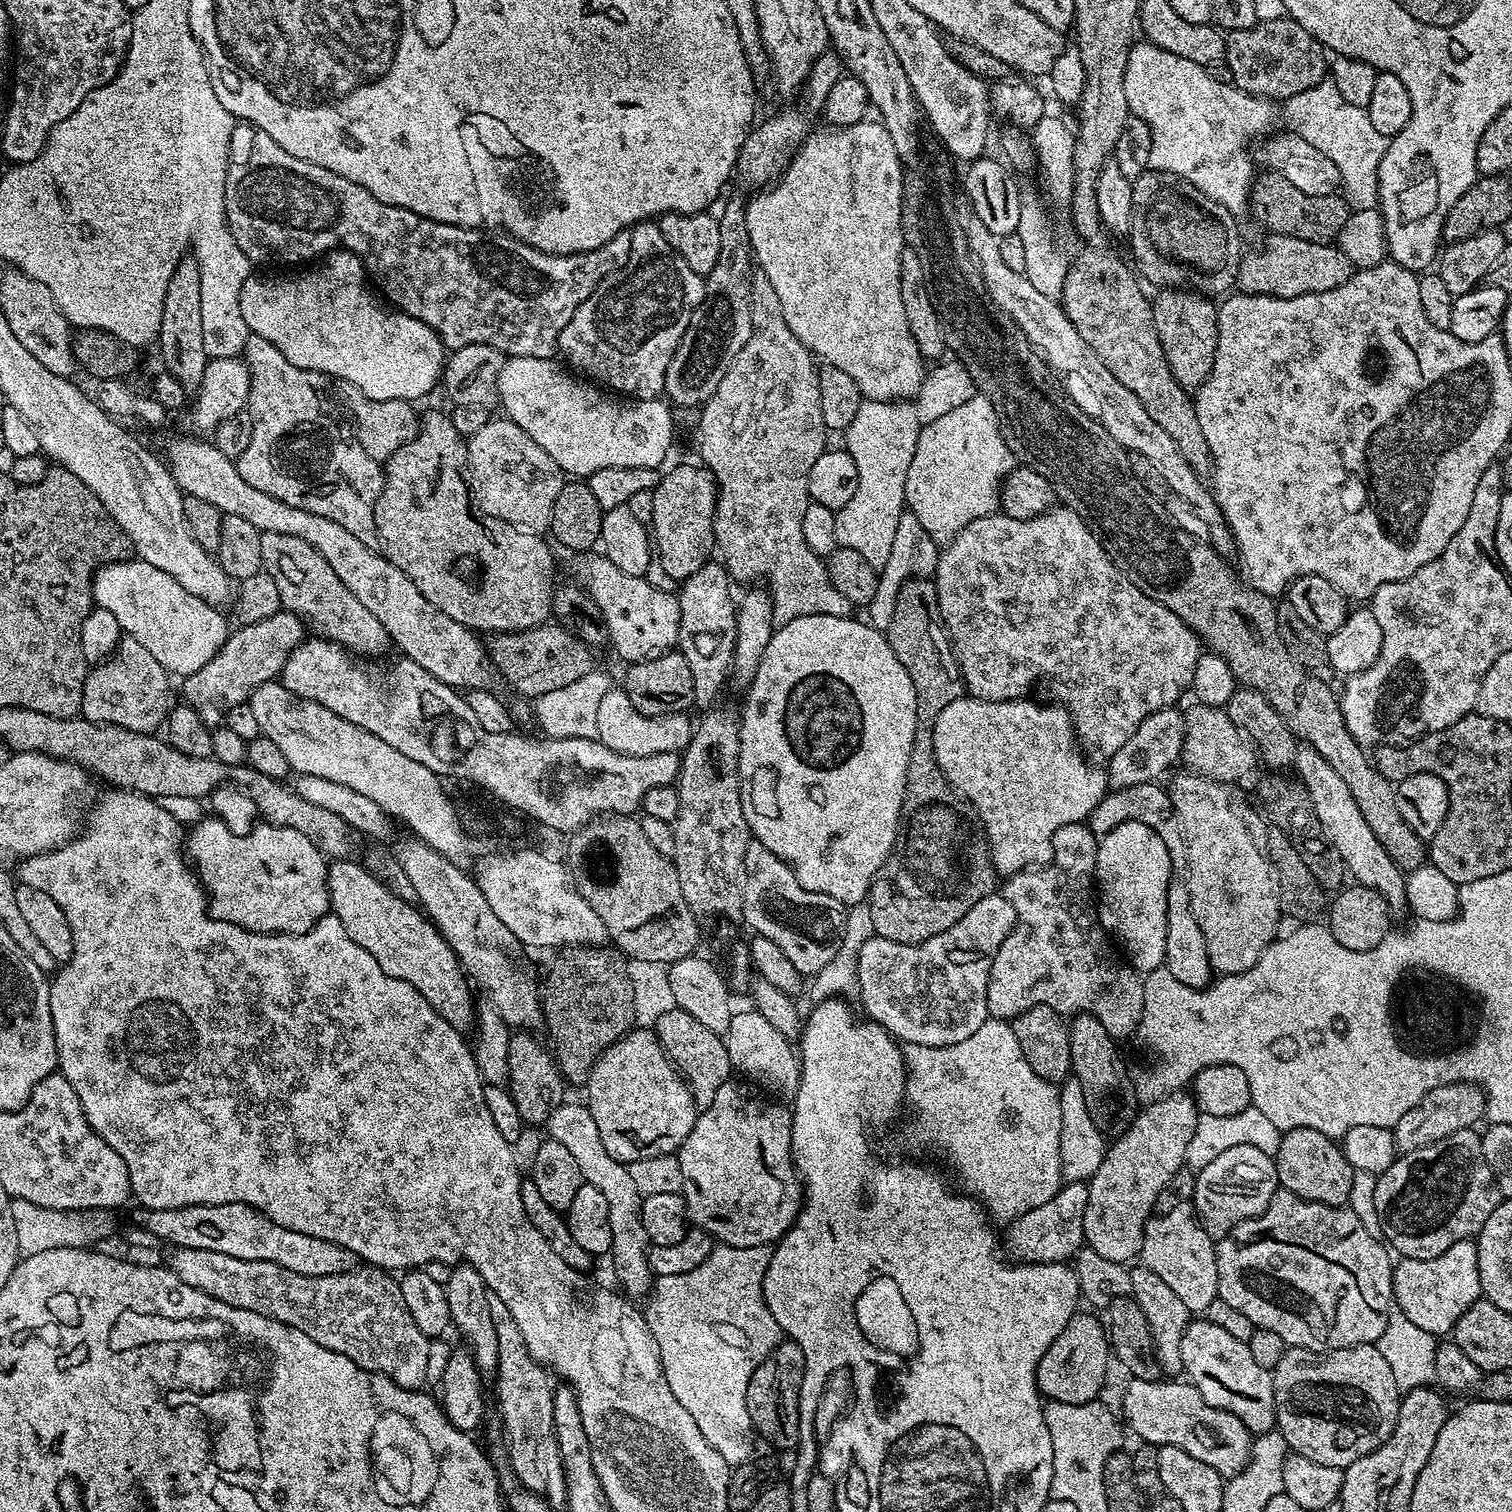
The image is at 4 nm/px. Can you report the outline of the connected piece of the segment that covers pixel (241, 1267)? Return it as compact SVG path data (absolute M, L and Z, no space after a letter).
M177 1248L172 1254L170 1267L188 1286L194 1286L230 1306L254 1310L294 1330L300 1330L302 1334L306 1334L306 1338L314 1338L318 1346L326 1346L326 1350L346 1354L346 1358L350 1358L358 1366L382 1374L398 1386L413 1390L425 1387L424 1384L428 1380L426 1358L429 1337L424 1336L422 1330L418 1330L418 1325L414 1323L414 1318L410 1318L410 1310L406 1310L406 1298L402 1298L397 1277L385 1269L357 1266L351 1272L343 1272L338 1276L314 1278L294 1274L294 1270L286 1270L274 1262L230 1258L230 1254L218 1254L214 1250Z

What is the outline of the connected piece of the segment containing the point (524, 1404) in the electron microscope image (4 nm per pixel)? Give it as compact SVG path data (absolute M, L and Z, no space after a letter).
M497 1303L492 1309L494 1330L498 1334L498 1366L496 1380L496 1408L500 1411L500 1424L504 1427L504 1444L508 1447L508 1460L517 1476L519 1487L529 1492L543 1493L544 1476L536 1463L540 1460L540 1443L553 1435L554 1429L554 1384L548 1381L549 1373L543 1364L532 1357L518 1322L510 1318L510 1310Z

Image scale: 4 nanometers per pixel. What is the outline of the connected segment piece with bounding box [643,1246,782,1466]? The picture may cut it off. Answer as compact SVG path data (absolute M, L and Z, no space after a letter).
M713 1247L710 1258L706 1258L706 1262L702 1262L702 1266L698 1266L698 1270L690 1270L690 1274L674 1274L673 1276L659 1277L657 1284L647 1297L646 1303L648 1303L648 1308L645 1307L643 1309L644 1320L648 1323L649 1330L652 1331L654 1338L658 1342L660 1361L664 1367L664 1377L670 1386L670 1390L674 1390L674 1398L678 1398L678 1402L682 1402L682 1406L688 1411L690 1418L694 1418L694 1422L698 1422L698 1430L702 1430L702 1434L710 1442L710 1446L714 1446L714 1450L718 1450L718 1454L722 1454L722 1458L726 1458L726 1462L730 1466L743 1464L750 1456L748 1444L744 1441L743 1436L743 1430L748 1430L750 1426L748 1422L748 1411L746 1410L746 1386L750 1386L750 1378L754 1374L754 1370L758 1370L760 1363L780 1345L782 1339L778 1322L774 1322L774 1318L764 1301L764 1275L768 1270L769 1257L770 1252L767 1247Z

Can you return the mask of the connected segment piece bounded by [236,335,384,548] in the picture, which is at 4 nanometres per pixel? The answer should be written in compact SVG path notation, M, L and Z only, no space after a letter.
M249 335L242 349L244 365L250 370L250 394L246 409L252 417L252 437L250 446L236 461L238 474L258 490L294 506L298 510L310 510L310 514L322 514L330 522L338 522L366 546L376 548L378 537L374 526L374 505L384 485L384 469L381 461L370 458L366 450L356 441L353 429L347 423L336 424L328 411L332 404L328 401L328 384L324 373L302 370L282 355L282 350L270 346L266 338Z

